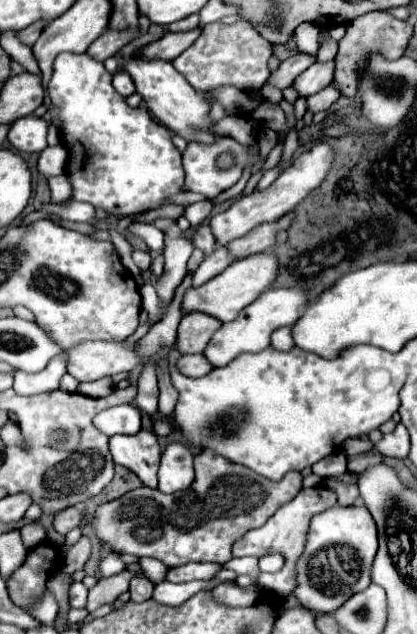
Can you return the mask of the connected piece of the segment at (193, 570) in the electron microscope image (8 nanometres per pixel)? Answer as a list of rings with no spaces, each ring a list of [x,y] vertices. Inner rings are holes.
[[[210,563],[180,565],[180,567],[174,567],[174,569],[168,569],[166,581],[170,581],[170,583],[186,583],[186,581],[192,581],[192,579],[210,579],[220,569],[222,569],[220,565],[210,565]]]

